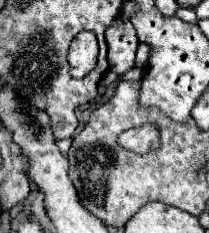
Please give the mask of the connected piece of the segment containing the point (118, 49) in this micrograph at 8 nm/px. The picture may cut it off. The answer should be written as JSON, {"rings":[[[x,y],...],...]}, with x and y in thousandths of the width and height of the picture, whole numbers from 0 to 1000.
{"rings":[[[565,73],[536,116],[507,133],[507,185],[517,185],[517,270],[526,296],[555,322],[593,322],[641,288],[641,245],[651,245],[651,202],[660,202],[660,159],[641,133],[641,107]]]}

